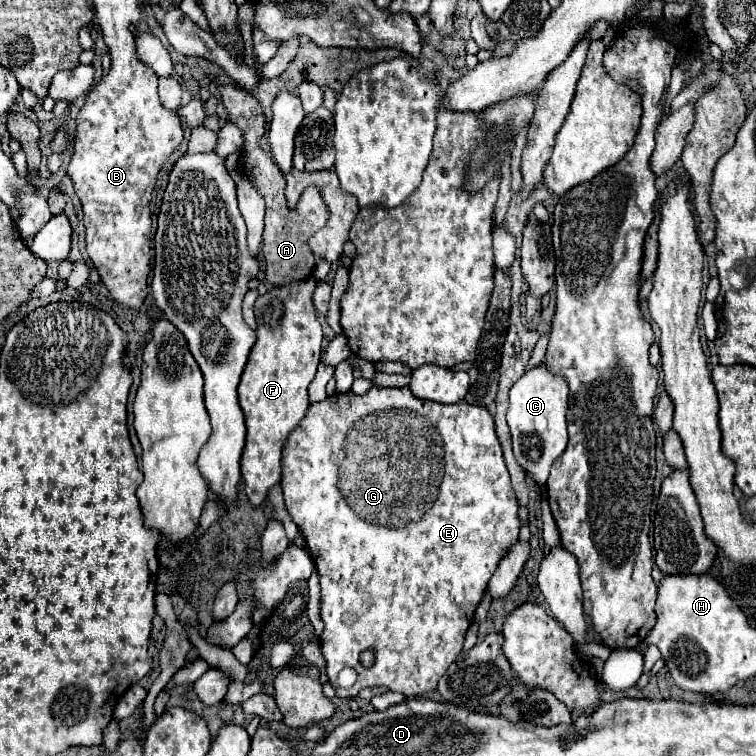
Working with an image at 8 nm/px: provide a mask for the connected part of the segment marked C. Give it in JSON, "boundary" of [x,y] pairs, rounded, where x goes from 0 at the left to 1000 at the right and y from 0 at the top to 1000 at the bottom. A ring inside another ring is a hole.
{"boundary":[[[721,483],[700,488],[676,512],[671,557],[679,578],[679,599],[684,612],[716,644],[726,631],[729,615],[750,591],[750,554],[747,554],[750,538],[753,538],[753,515],[747,501],[726,493]]]}

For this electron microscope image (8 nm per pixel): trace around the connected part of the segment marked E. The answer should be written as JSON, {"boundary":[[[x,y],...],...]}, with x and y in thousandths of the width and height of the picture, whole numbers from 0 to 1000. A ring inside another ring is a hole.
{"boundary":[[[493,509],[483,522],[470,522],[470,520],[443,520],[443,522],[438,522],[438,525],[433,525],[433,528],[427,528],[427,530],[422,530],[422,533],[411,533],[409,536],[409,541],[406,541],[406,546],[403,546],[403,552],[398,554],[398,560],[393,562],[393,567],[388,570],[388,573],[382,573],[382,581],[380,581],[380,586],[377,586],[377,594],[374,594],[374,604],[372,604],[374,610],[372,610],[372,618],[374,618],[374,623],[372,623],[372,647],[377,649],[377,671],[380,671],[380,676],[382,676],[382,681],[385,681],[385,687],[390,689],[390,694],[396,697],[396,702],[401,705],[401,713],[403,713],[403,726],[409,729],[409,737],[414,737],[414,745],[417,745],[417,753],[419,753],[419,758],[422,758],[422,769],[425,769],[425,819],[427,819],[427,824],[430,824],[430,832],[427,832],[427,837],[425,837],[425,858],[427,858],[427,866],[430,866],[430,874],[433,874],[433,896],[435,896],[435,901],[438,901],[438,906],[446,906],[446,893],[448,893],[448,888],[454,885],[454,882],[464,882],[464,885],[470,885],[472,888],[472,901],[467,903],[467,909],[462,909],[462,911],[451,911],[448,906],[443,909],[443,914],[446,914],[446,919],[448,922],[472,922],[472,917],[478,914],[478,911],[483,911],[483,909],[496,909],[496,906],[509,906],[509,909],[515,909],[517,914],[528,914],[528,917],[533,917],[536,922],[552,922],[552,919],[560,919],[560,917],[567,917],[567,914],[573,914],[575,909],[578,909],[578,901],[589,893],[589,888],[591,888],[591,882],[602,874],[602,869],[610,864],[610,858],[612,858],[612,843],[615,843],[615,835],[620,832],[620,827],[626,824],[626,811],[628,811],[628,806],[631,806],[631,800],[634,800],[634,795],[636,795],[636,790],[639,790],[639,784],[642,784],[642,779],[644,779],[644,769],[649,766],[649,761],[655,758],[655,753],[657,753],[657,747],[660,747],[660,742],[663,742],[663,737],[671,731],[671,726],[673,726],[673,721],[676,718],[681,718],[684,716],[684,710],[687,710],[687,681],[684,681],[684,673],[687,673],[687,665],[684,665],[684,657],[681,657],[681,649],[676,647],[676,636],[673,636],[673,626],[671,626],[671,618],[668,618],[668,610],[665,610],[665,599],[663,599],[663,589],[660,589],[660,581],[657,581],[657,575],[655,575],[655,562],[652,562],[652,552],[649,552],[649,546],[642,541],[642,538],[634,538],[634,536],[620,536],[618,530],[607,530],[607,533],[602,533],[602,536],[583,536],[583,533],[575,533],[575,530],[562,530],[562,528],[552,528],[552,525],[546,525],[546,520],[544,520],[544,515],[541,512],[530,512],[530,515],[515,515],[515,512],[499,512],[499,509]],[[528,541],[533,541],[533,544],[544,544],[544,546],[554,546],[560,554],[567,554],[567,560],[570,562],[562,562],[562,557],[552,557],[552,552],[520,552],[520,546],[504,546],[504,552],[485,552],[485,549],[491,549],[491,546],[501,546],[501,544],[528,544]],[[573,567],[573,573],[578,573],[578,583],[583,583],[583,631],[573,631],[573,636],[578,636],[578,657],[573,657],[573,668],[567,668],[567,673],[562,673],[562,684],[552,684],[552,689],[536,689],[536,694],[530,694],[530,700],[515,700],[515,694],[493,694],[493,689],[483,689],[483,684],[472,684],[472,679],[467,679],[467,668],[462,668],[462,663],[456,663],[456,652],[451,652],[451,628],[456,628],[456,623],[459,620],[483,620],[483,618],[491,618],[491,620],[512,620],[515,618],[515,604],[520,604],[520,597],[515,597],[515,594],[525,594],[525,599],[533,599],[533,581],[541,581],[541,575],[546,573],[546,570],[570,570]],[[509,573],[522,573],[522,589],[517,589],[520,583],[509,583]],[[488,578],[491,578],[491,583],[496,583],[496,586],[504,586],[504,589],[491,589],[491,594],[488,594],[488,610],[485,607],[480,607],[480,599],[485,597],[483,591],[478,594],[475,589],[488,589]],[[496,591],[512,591],[512,597],[515,597],[515,602],[509,604],[509,599],[507,599],[507,594],[501,594],[501,599],[499,599],[499,604],[496,604]],[[483,858],[496,858],[496,877],[488,882],[488,885],[483,885],[480,880],[478,880],[478,874],[475,874],[475,866],[483,861]]]}

